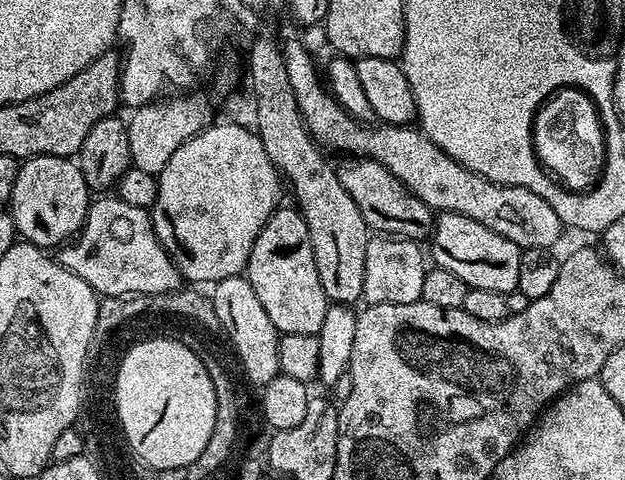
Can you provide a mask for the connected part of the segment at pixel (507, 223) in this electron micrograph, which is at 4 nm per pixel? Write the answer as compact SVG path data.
M294 39L294 41L285 42L284 56L286 59L286 70L288 71L288 79L292 83L292 91L296 95L296 103L304 118L306 132L318 143L323 150L331 151L330 149L339 149L340 152L346 153L342 155L357 155L358 157L371 157L374 161L379 161L384 167L388 167L392 171L392 175L396 175L396 179L400 179L400 183L404 183L408 187L408 191L412 191L418 196L420 200L426 204L432 211L441 211L443 213L459 213L460 215L468 215L468 219L476 219L476 223L484 223L484 227L488 227L492 231L496 231L496 235L504 235L504 239L512 239L512 243L516 243L519 249L549 249L557 246L558 236L564 232L562 220L556 215L556 211L552 211L552 207L548 207L548 203L544 203L544 199L540 199L540 195L532 195L532 191L528 191L524 187L516 187L515 185L497 185L495 181L484 179L480 175L476 175L472 171L468 171L456 159L452 159L440 147L436 147L436 143L432 143L426 138L426 134L414 127L399 127L396 125L387 125L385 123L379 124L377 127L371 127L369 124L359 124L354 120L349 113L341 108L338 101L333 94L328 91L324 84L323 78L320 76L320 69L314 66L315 59L312 53L305 48L301 40Z

